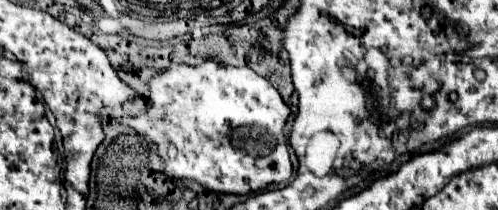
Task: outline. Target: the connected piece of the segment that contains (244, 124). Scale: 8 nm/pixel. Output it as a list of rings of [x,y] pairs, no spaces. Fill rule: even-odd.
[[[204,60],[202,64],[196,64],[196,66],[192,66],[192,64],[176,64],[176,66],[170,66],[170,68],[162,70],[162,72],[158,72],[158,74],[154,74],[148,80],[148,90],[150,90],[150,98],[148,98],[148,112],[146,112],[146,116],[144,118],[120,118],[120,122],[124,126],[134,128],[138,134],[150,138],[156,144],[156,152],[158,152],[158,156],[164,162],[164,174],[168,178],[174,178],[174,180],[194,180],[202,188],[206,188],[210,192],[220,192],[220,194],[250,194],[250,192],[266,188],[268,184],[284,182],[284,180],[290,178],[292,162],[290,162],[288,142],[286,142],[286,136],[282,132],[282,128],[286,124],[286,118],[290,114],[290,108],[284,104],[284,100],[278,94],[278,90],[264,76],[256,74],[252,68],[220,64],[220,62],[214,62],[214,60]]]

